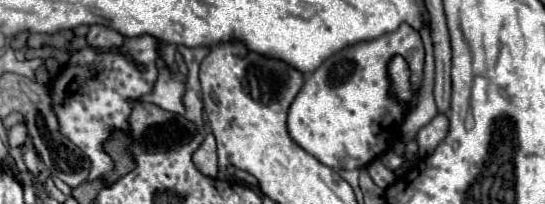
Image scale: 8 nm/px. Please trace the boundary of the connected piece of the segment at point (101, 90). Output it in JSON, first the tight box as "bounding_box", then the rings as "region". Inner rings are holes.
{"bounding_box":[51,36,157,180],"region":[[[151,36],[125,38],[123,50],[133,56],[131,62],[123,54],[99,54],[93,48],[85,46],[83,50],[71,54],[69,64],[51,82],[51,96],[55,100],[55,114],[59,118],[61,132],[73,144],[77,144],[91,160],[89,180],[97,180],[113,170],[113,162],[105,154],[103,142],[109,138],[111,130],[129,128],[127,118],[131,112],[131,102],[151,92],[157,78],[157,46],[157,40]],[[139,66],[145,66],[145,70],[139,70]]]}

